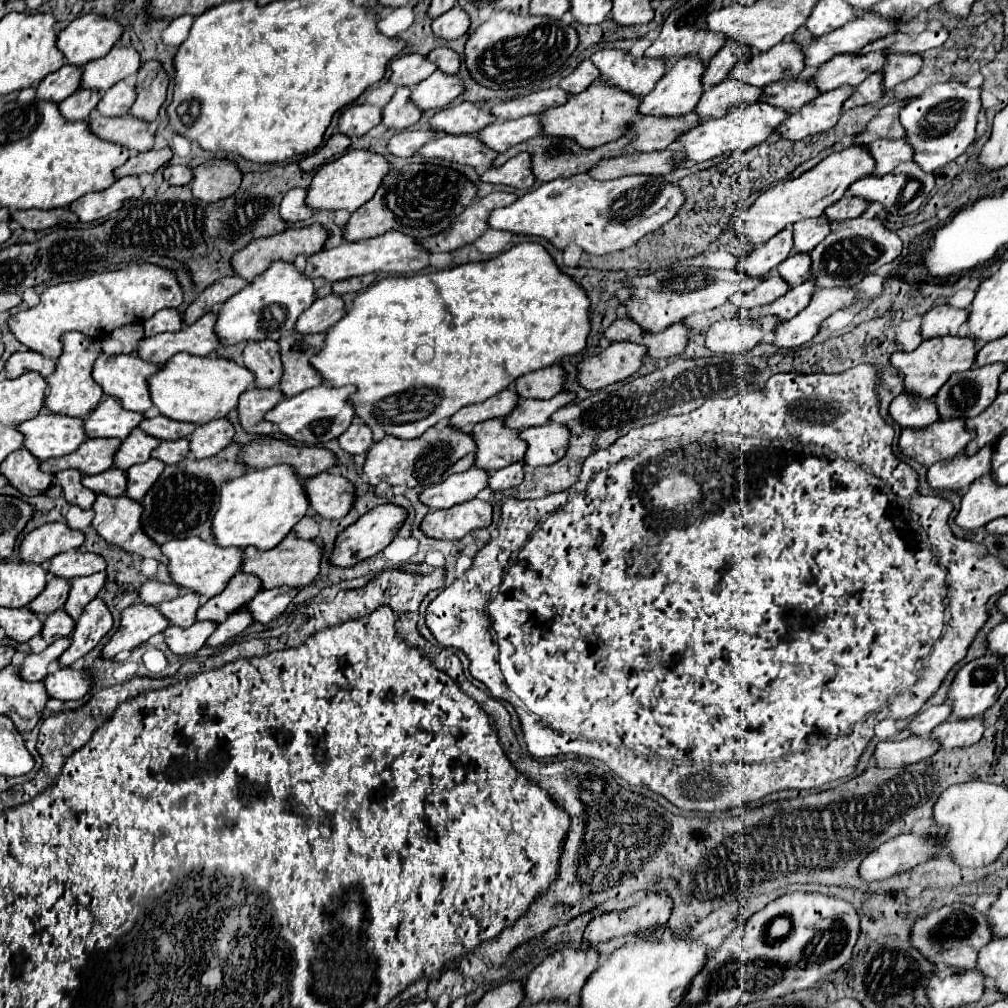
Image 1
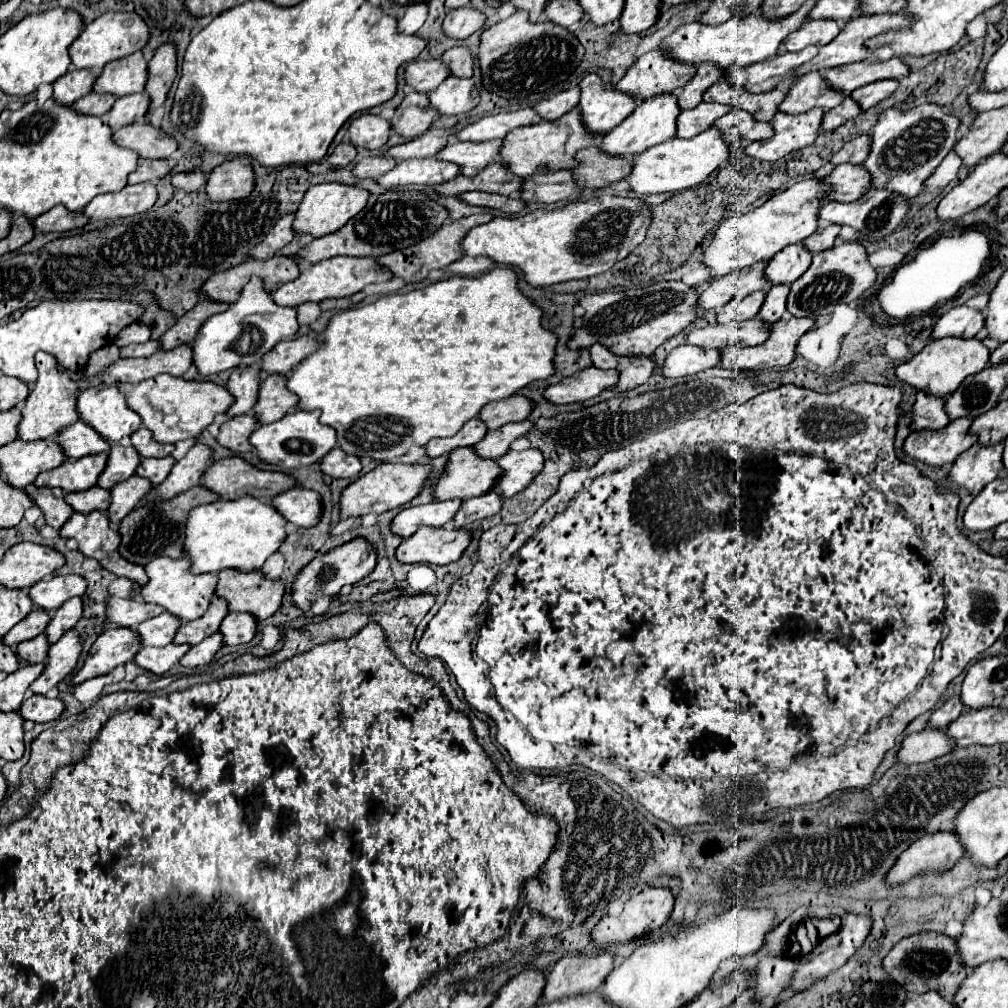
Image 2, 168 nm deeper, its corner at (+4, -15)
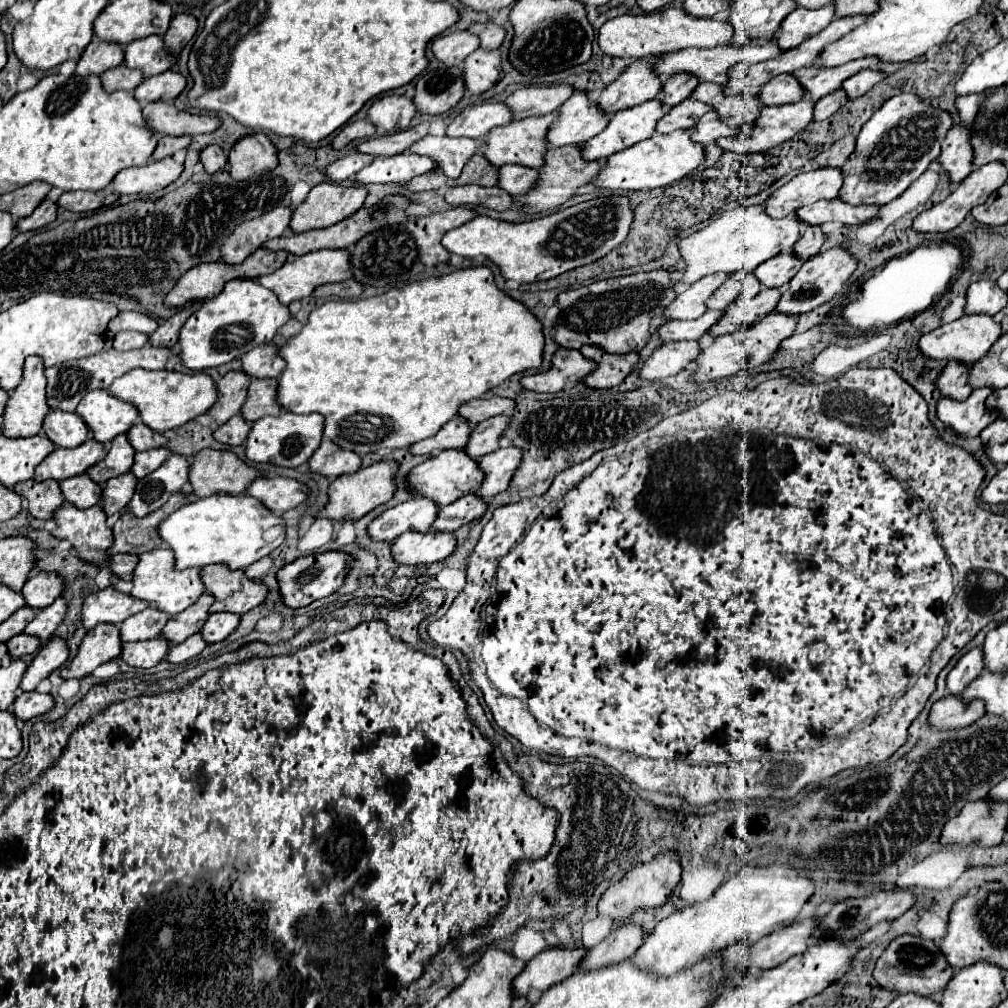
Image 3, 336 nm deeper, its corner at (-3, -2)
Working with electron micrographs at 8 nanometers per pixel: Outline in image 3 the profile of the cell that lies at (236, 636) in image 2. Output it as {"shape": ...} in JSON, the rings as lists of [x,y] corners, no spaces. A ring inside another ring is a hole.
{"shape":[[[212,613],[200,633],[206,639],[206,643],[216,643],[216,641],[224,641],[234,629],[238,629],[238,625],[240,625],[238,615]]]}

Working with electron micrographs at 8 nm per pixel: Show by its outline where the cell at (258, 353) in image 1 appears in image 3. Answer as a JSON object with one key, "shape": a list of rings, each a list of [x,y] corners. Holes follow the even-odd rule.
{"shape":[[[242,369],[228,371],[216,383],[216,387],[220,391],[220,399],[208,413],[218,421],[218,425],[226,423],[230,417],[240,413],[242,405],[246,403],[248,385],[250,385],[250,375],[246,375]]]}

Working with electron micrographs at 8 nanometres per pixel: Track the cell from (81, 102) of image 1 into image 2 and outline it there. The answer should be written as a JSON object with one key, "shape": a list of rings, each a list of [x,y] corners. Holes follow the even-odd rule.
{"shape":[[[89,92],[87,96],[79,98],[73,106],[77,112],[83,112],[83,114],[91,114],[91,116],[103,116],[107,114],[113,104],[115,104],[115,96],[113,94],[97,94],[97,92]]]}

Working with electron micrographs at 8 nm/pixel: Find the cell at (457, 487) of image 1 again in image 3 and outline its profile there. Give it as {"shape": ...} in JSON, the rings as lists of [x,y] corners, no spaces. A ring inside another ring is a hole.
{"shape":[[[414,497],[378,515],[368,525],[368,533],[376,541],[394,541],[404,531],[428,531],[438,517],[438,509],[432,499]]]}

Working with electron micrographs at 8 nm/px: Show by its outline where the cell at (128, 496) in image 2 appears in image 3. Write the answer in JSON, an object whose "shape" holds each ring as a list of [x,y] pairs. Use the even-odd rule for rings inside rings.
{"shape":[[[124,473],[124,475],[112,477],[106,481],[106,487],[102,493],[106,515],[118,513],[130,503],[130,497],[134,495],[136,483],[138,483],[138,479],[132,473]]]}

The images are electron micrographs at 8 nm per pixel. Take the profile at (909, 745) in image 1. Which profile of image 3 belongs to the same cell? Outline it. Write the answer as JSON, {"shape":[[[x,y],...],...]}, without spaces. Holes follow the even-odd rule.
{"shape":[[[946,695],[944,699],[932,705],[928,715],[928,725],[936,731],[964,729],[982,717],[982,703],[974,703],[974,707],[962,707],[962,701],[954,695]]]}

